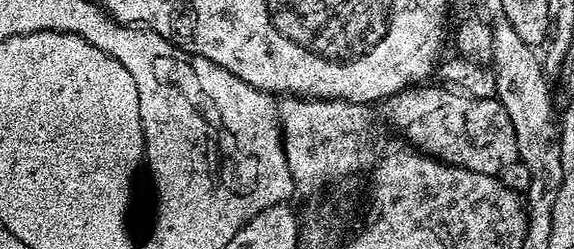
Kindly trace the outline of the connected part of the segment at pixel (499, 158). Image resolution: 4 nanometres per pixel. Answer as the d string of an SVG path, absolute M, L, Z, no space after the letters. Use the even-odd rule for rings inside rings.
M413 86L404 88L398 94L383 101L384 116L396 128L408 128L407 143L426 156L432 156L444 164L452 164L456 168L474 170L478 174L496 176L506 166L517 163L516 139L514 126L510 126L510 114L501 106L500 101L493 98L474 99L463 92L451 90L446 86L424 88L428 86Z

